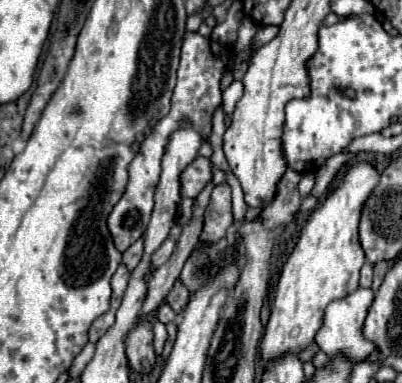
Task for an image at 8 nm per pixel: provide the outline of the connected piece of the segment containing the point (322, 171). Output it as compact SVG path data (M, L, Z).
M337 153L337 155L333 155L331 159L327 159L327 161L319 167L319 171L317 171L317 181L315 181L315 187L313 187L313 191L311 191L311 197L321 199L323 193L327 191L329 183L333 181L333 177L337 175L337 171L339 171L351 157L353 157L353 153Z

